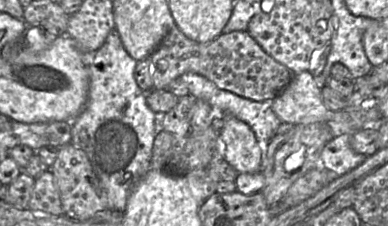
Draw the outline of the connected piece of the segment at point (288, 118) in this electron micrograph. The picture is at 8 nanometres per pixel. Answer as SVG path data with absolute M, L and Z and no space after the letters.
M311 72L293 74L290 83L272 101L276 116L286 124L328 122L330 113L321 97L321 86Z

